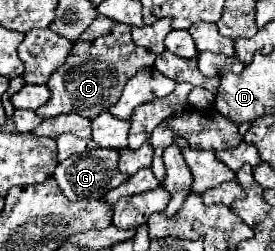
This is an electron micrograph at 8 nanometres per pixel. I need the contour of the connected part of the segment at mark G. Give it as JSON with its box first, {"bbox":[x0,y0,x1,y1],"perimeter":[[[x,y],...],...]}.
{"bbox":[54,148,126,200],"perimeter":[[[96,148],[86,154],[74,154],[68,160],[60,162],[56,166],[54,178],[66,198],[74,200],[100,200],[104,194],[122,182],[126,182],[126,174],[120,174],[118,170],[118,150],[106,150],[106,148]]]}

